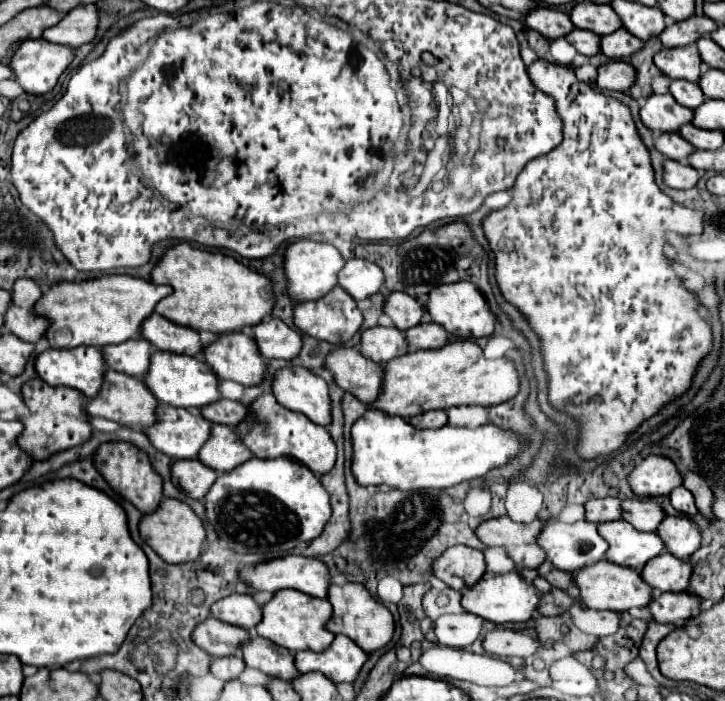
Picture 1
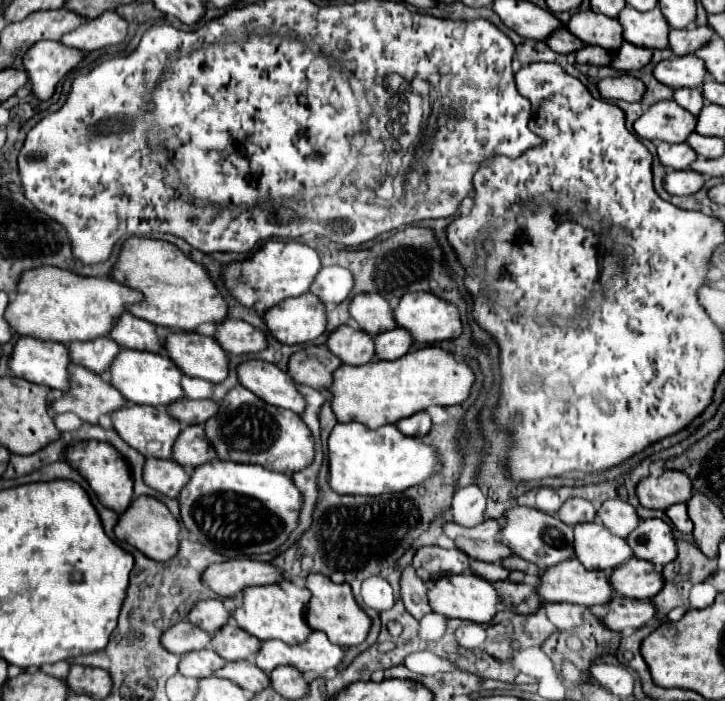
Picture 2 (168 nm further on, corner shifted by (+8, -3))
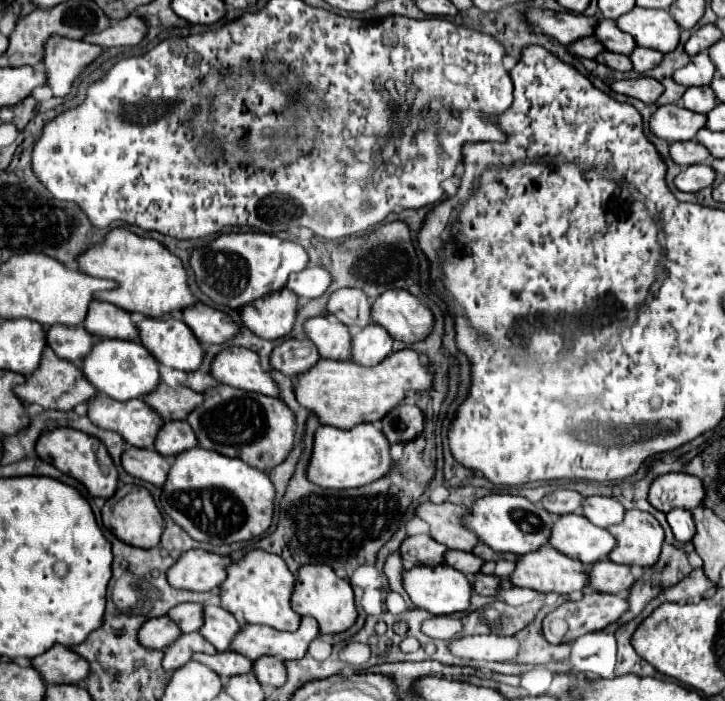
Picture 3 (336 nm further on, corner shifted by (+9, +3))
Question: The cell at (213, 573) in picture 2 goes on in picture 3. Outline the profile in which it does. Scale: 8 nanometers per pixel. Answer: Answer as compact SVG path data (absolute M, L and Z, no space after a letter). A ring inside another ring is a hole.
M191 550L185 552L183 558L179 558L167 570L167 580L173 588L209 592L217 590L223 584L227 576L227 566L231 564L233 560L229 556L219 556L205 550Z

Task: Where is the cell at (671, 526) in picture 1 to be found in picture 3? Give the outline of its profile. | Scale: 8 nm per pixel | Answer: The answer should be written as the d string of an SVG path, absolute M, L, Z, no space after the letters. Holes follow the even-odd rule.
M627 510L621 524L609 528L617 546L609 560L619 564L651 568L663 546L663 528L655 516L641 510Z

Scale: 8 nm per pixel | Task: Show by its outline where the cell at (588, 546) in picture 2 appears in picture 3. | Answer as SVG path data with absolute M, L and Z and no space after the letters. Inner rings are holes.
M583 514L559 516L549 542L559 552L583 564L595 564L607 558L617 544L609 530L591 524Z

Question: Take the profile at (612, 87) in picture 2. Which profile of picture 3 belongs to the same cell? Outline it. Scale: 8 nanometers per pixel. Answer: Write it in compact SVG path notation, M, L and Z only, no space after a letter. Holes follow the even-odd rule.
M641 76L637 80L617 80L611 84L611 90L631 96L631 98L637 98L645 104L653 104L659 98L659 94L663 92L663 86L655 78Z

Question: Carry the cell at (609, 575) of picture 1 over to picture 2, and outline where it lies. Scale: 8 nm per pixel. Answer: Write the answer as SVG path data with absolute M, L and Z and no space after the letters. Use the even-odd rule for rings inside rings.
M576 558L564 560L558 566L550 566L540 574L540 586L536 588L538 596L544 602L568 602L568 604L578 604L578 606L602 606L608 604L610 598L614 596L614 590L608 582L606 572L598 570L586 570Z

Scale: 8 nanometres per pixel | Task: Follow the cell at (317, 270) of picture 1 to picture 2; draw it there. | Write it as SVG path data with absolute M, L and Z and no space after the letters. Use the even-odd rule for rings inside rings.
M270 240L254 256L242 262L224 264L218 280L222 280L226 292L234 300L238 300L244 308L252 308L262 314L268 308L276 306L276 302L282 302L284 298L306 294L318 270L320 270L320 258L314 248L300 242L282 244L280 240Z

